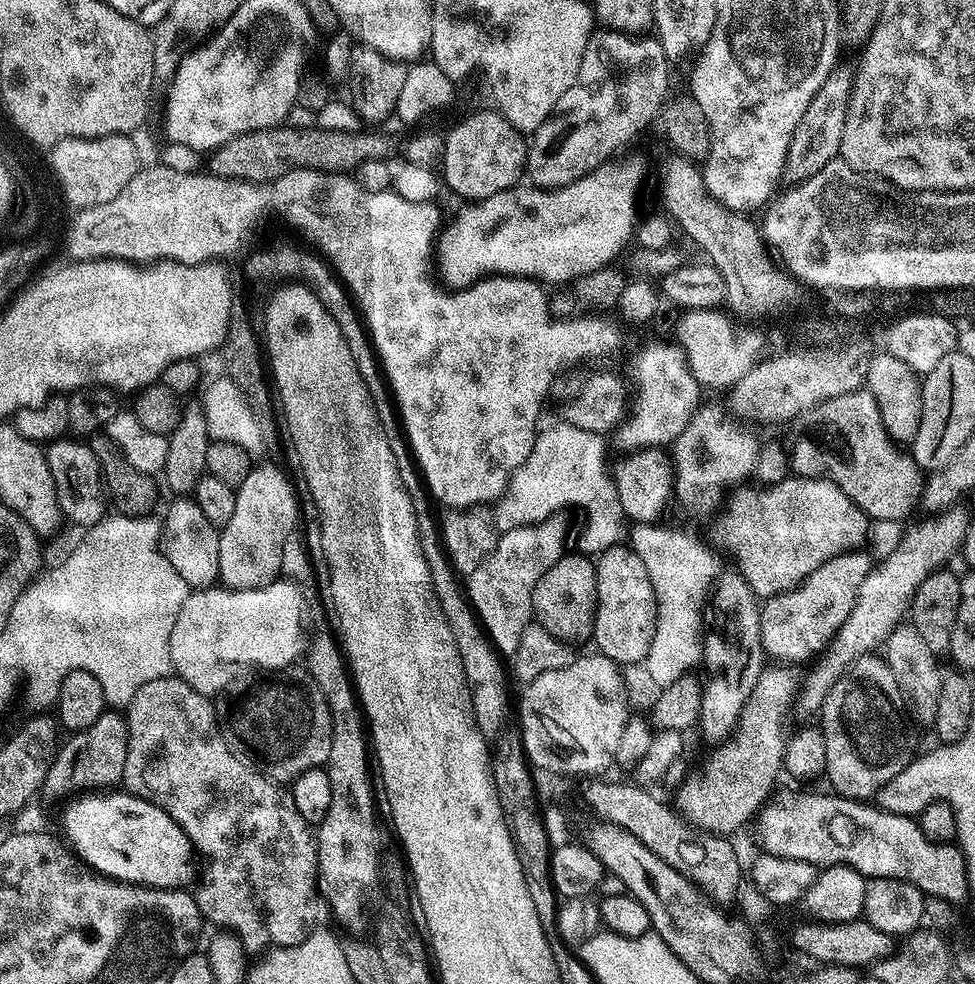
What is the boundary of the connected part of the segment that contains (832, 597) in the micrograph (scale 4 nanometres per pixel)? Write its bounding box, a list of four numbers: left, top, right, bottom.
[759,550,874,661]

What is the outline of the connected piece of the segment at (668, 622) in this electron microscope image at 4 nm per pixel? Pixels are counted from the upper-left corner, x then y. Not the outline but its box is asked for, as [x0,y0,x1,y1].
[630,522,722,690]

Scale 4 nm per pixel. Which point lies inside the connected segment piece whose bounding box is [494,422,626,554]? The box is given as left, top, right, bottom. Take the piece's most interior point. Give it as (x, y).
(565, 466)

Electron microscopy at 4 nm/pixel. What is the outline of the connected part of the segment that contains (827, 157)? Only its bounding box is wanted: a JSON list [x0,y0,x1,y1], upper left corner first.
[782,62,854,185]

